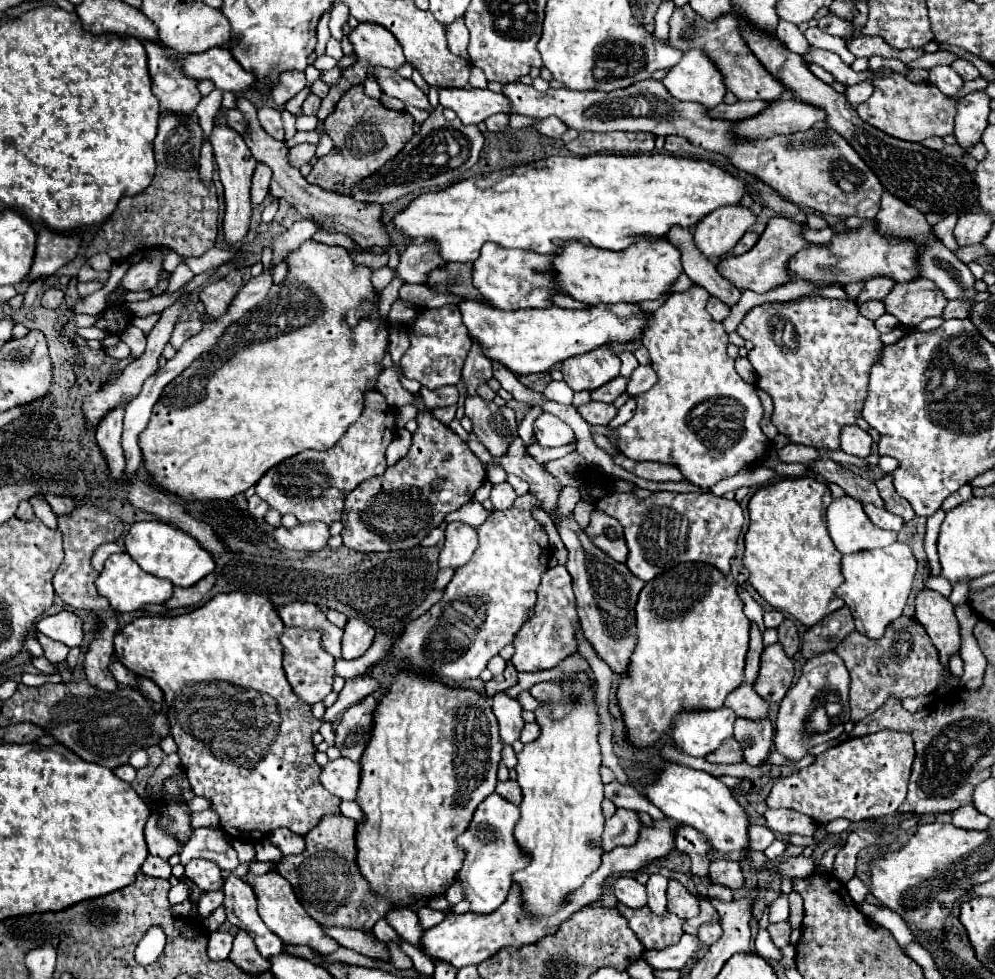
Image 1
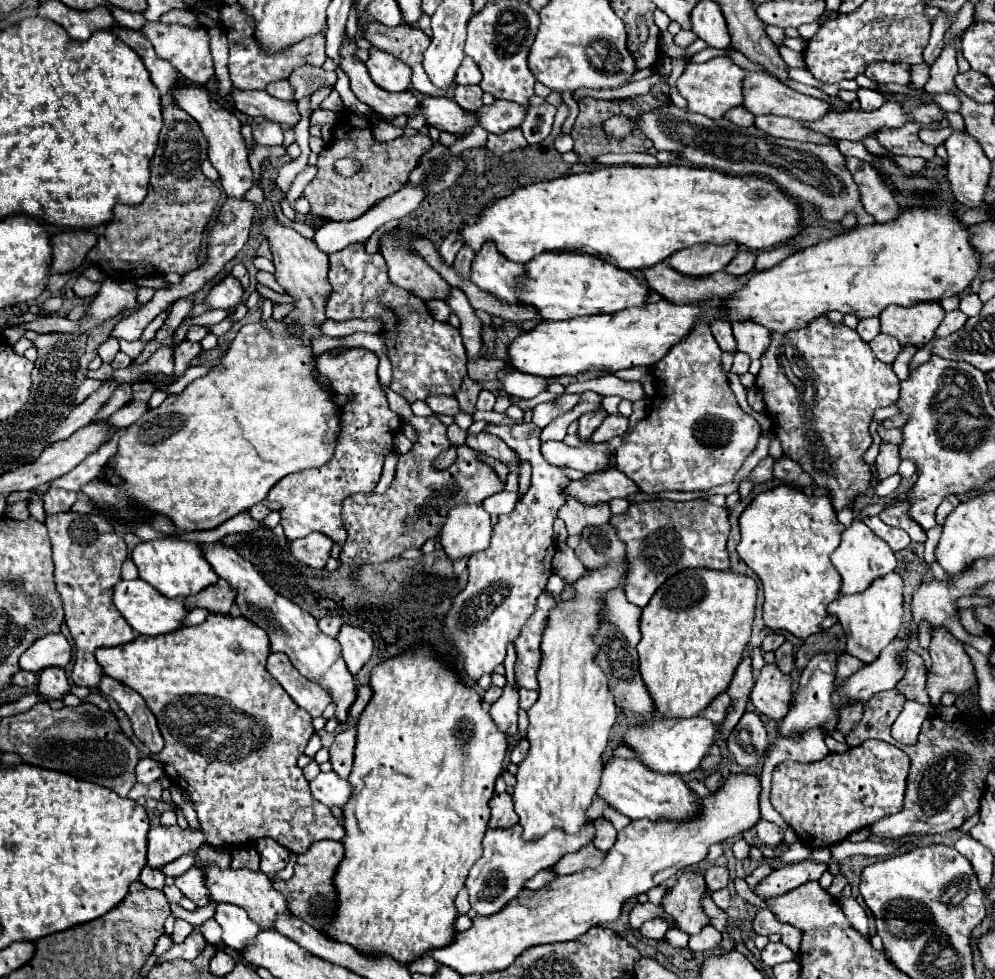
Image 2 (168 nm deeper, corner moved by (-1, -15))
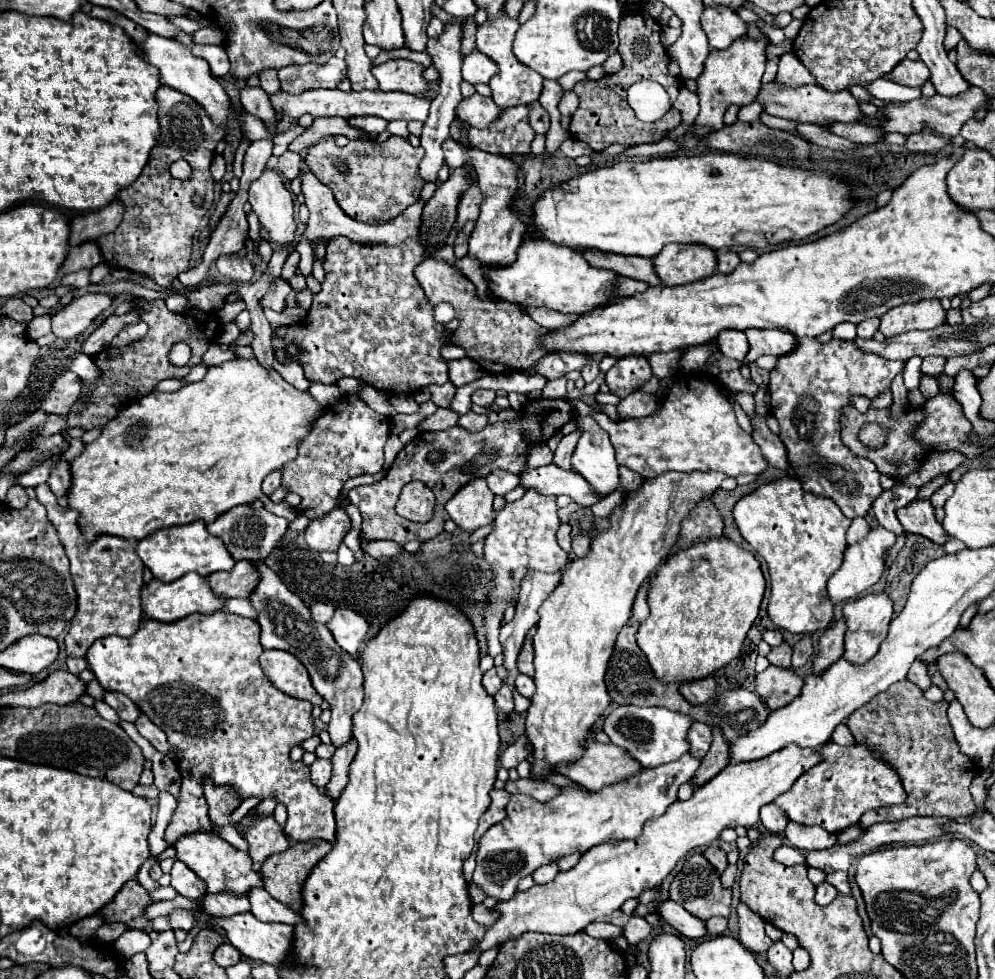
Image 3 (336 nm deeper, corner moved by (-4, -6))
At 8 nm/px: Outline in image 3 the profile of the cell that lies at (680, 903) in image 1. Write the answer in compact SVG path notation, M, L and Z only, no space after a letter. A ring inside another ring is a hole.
M699 853L691 855L683 869L675 875L671 887L669 887L669 899L677 901L681 907L685 907L691 915L707 921L709 917L729 917L731 911L731 889L721 887L719 881L719 873L715 871L715 867Z

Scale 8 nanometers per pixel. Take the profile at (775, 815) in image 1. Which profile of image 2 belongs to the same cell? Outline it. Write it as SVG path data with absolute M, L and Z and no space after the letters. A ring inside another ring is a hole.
M760 820L756 824L756 832L758 832L760 842L766 844L766 846L778 846L782 842L782 830L776 824L772 824L772 822Z

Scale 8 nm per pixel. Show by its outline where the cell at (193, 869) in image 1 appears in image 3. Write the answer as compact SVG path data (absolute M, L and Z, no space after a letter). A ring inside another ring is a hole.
M175 861L171 871L171 885L179 895L189 899L199 899L205 895L205 883L183 861Z

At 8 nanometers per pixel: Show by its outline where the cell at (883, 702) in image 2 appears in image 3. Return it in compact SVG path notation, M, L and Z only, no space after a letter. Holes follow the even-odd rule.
M909 681L891 685L883 695L877 695L847 717L847 727L857 743L873 747L899 773L907 791L907 801L893 807L867 811L859 825L869 829L875 823L899 821L907 817L971 817L975 803L969 793L973 777L979 773L977 763L971 763L955 743L951 725L947 721L947 701L931 703Z

